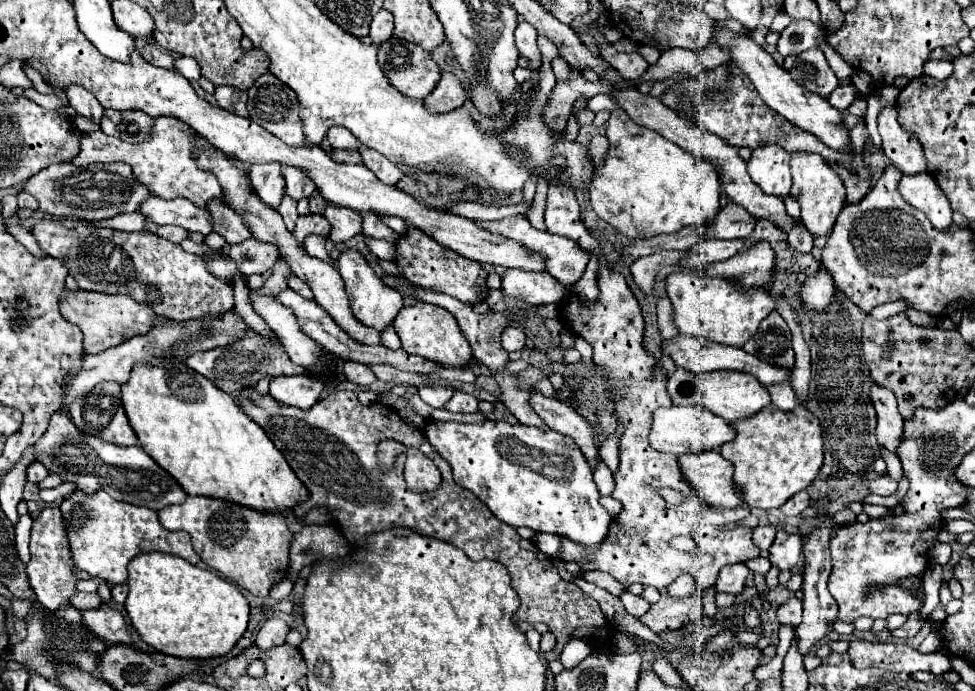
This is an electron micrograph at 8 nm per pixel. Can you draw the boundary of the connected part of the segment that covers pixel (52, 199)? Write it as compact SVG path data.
M73 163L49 165L27 179L23 191L31 193L39 201L39 209L49 215L85 221L103 221L127 211L137 211L139 203L149 197L149 189L133 177L131 167L125 163L91 163L87 167Z

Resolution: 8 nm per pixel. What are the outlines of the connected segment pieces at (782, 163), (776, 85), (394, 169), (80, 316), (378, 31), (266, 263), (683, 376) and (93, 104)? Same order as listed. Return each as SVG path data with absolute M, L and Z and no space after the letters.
M779 145L757 147L747 161L747 173L763 193L785 199L793 183L790 159L791 154L785 153Z
M723 31L719 37L719 43L731 51L731 59L739 65L739 69L749 77L749 81L755 85L757 93L761 95L761 99L775 109L779 115L783 115L787 121L791 121L793 125L813 133L817 139L821 139L821 143L825 143L829 149L837 151L837 153L847 153L853 155L853 145L851 145L851 137L847 127L843 125L843 113L839 109L833 109L833 105L829 105L829 101L825 101L823 97L817 97L817 93L809 93L807 89L801 89L789 75L789 71L785 71L781 65L777 65L773 61L773 57L759 45L755 45L749 37L737 37L733 39L729 31Z
M365 145L359 151L363 157L363 163L377 175L379 181L383 181L385 185L397 185L397 181L401 181L403 171L395 163L391 163L387 157L383 157L381 153L377 153Z
M65 289L59 309L67 321L75 323L81 329L85 341L85 353L101 353L131 337L143 335L155 327L153 309L149 309L149 305L141 305L133 301L129 295L105 295L105 293L91 293L91 291L71 293Z
M381 9L371 21L369 35L373 37L373 43L379 45L379 43L387 41L391 37L391 33L393 33L393 15L387 9Z
M251 237L243 243L231 245L229 259L235 261L237 269L243 275L253 275L253 273L261 275L275 265L275 261L279 259L279 249L273 243L261 243Z
M677 367L677 371L667 379L667 393L673 405L701 405L711 413L723 417L725 421L735 421L755 415L759 409L771 403L767 389L749 373L737 371L713 371L713 373L689 373L687 369Z
M71 85L65 93L67 93L67 99L69 99L69 105L77 111L77 115L81 115L81 117L89 119L91 123L99 125L101 115L103 115L103 109L101 109L99 101L93 99L93 93L85 91L79 85Z

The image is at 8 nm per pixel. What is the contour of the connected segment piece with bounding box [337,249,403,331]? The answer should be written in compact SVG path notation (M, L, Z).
M347 249L341 253L341 257L337 259L337 267L339 267L339 273L345 281L345 289L347 289L347 295L349 295L349 305L351 305L351 311L353 315L373 327L373 329L383 329L387 325L393 323L395 315L399 313L399 309L403 307L403 301L401 301L401 293L385 283L379 283L379 277L375 275L375 271L369 267L369 263L365 261L365 257L361 255L361 251L357 249Z

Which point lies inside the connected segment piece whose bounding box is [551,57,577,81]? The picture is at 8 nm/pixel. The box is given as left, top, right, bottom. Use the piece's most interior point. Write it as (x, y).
(563, 72)

